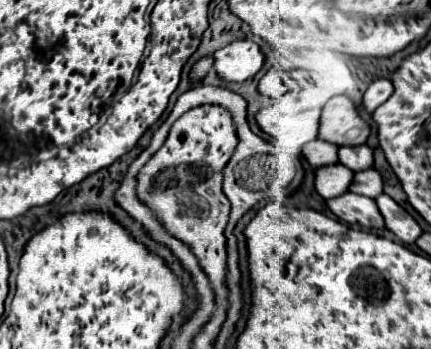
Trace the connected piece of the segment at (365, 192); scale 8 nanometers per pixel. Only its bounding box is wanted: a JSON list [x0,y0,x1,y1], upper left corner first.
[348,168,382,198]

